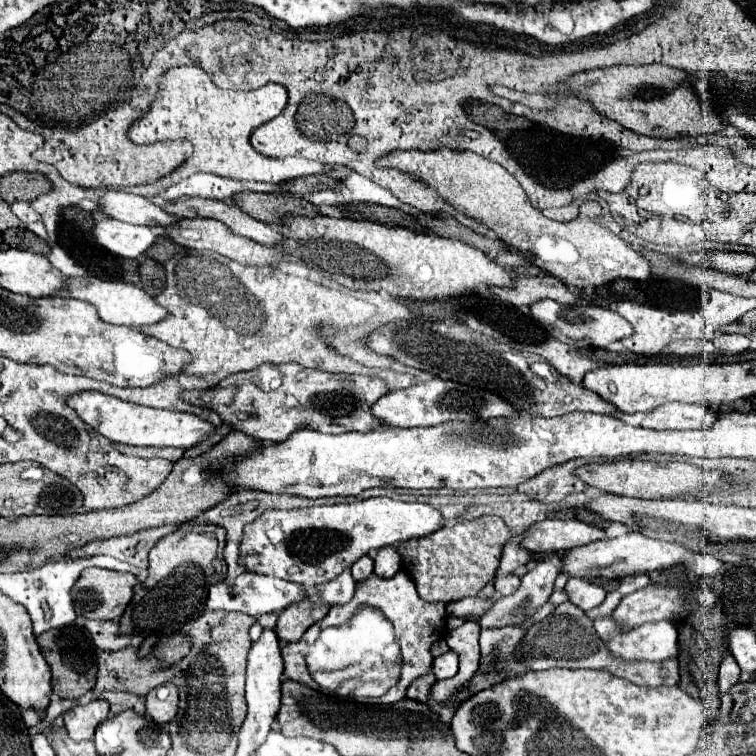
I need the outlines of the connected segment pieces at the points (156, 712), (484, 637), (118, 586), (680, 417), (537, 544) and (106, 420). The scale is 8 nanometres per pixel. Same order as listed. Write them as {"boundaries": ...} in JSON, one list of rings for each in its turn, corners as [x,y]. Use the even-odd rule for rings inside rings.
{"boundaries":[[[[167,683],[147,694],[147,716],[157,724],[169,724],[179,708],[177,686]]],[[[505,626],[505,628],[493,628],[493,630],[481,630],[481,656],[507,656],[513,654],[521,638],[525,636],[525,630],[521,626]]],[[[87,568],[83,570],[83,574],[79,576],[79,580],[75,582],[71,596],[73,596],[73,604],[75,604],[75,612],[83,618],[91,618],[91,620],[115,620],[117,616],[121,616],[127,608],[127,604],[133,598],[133,588],[139,584],[135,574],[129,572],[115,572],[115,570],[107,570],[107,568]]],[[[669,402],[647,414],[641,426],[653,430],[695,430],[695,428],[711,428],[715,420],[717,414],[705,406]]],[[[547,518],[527,528],[527,538],[523,540],[523,544],[535,554],[547,554],[547,552],[571,550],[603,538],[605,530],[597,526],[589,526],[579,520]]],[[[93,390],[69,396],[67,404],[69,404],[69,408],[73,408],[77,412],[77,416],[85,424],[89,424],[101,436],[105,436],[113,442],[131,444],[131,446],[159,446],[159,448],[171,446],[171,448],[187,450],[191,446],[199,444],[201,440],[205,440],[205,436],[213,432],[213,426],[195,414],[147,408],[147,406],[123,402],[121,398],[113,398],[109,394],[101,394],[101,392],[93,392]]]]}

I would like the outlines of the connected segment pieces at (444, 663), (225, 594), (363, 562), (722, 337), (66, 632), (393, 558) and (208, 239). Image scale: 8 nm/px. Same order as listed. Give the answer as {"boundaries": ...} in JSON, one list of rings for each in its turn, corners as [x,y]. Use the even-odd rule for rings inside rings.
{"boundaries":[[[[453,650],[441,654],[433,660],[433,674],[439,680],[453,678],[457,674],[457,668],[459,668],[459,662],[457,662],[457,654]]],[[[243,572],[235,580],[227,578],[227,580],[213,584],[209,588],[209,596],[207,596],[205,606],[209,610],[229,610],[229,612],[245,612],[251,616],[259,616],[259,614],[267,614],[267,612],[285,610],[291,604],[301,602],[303,598],[307,598],[307,592],[303,592],[301,586],[295,582],[287,582],[287,580],[281,580],[275,576]]],[[[361,556],[353,566],[351,566],[351,572],[353,572],[353,578],[359,582],[363,582],[369,574],[373,574],[373,560],[369,556]]],[[[719,334],[715,336],[715,346],[725,354],[739,354],[749,350],[749,338],[743,334]]],[[[71,624],[65,628],[47,630],[37,636],[37,644],[39,644],[47,664],[51,666],[53,692],[57,696],[67,698],[67,700],[77,700],[93,688],[95,678],[97,678],[97,654],[95,654],[95,644],[91,640],[91,634],[85,628]]],[[[395,546],[381,548],[375,556],[375,574],[381,578],[391,578],[401,570],[401,556]]],[[[181,218],[177,220],[177,224],[169,224],[163,228],[163,232],[175,242],[181,244],[185,248],[191,250],[213,250],[221,256],[227,256],[229,260],[235,260],[239,264],[255,264],[255,266],[265,266],[265,264],[277,264],[283,258],[283,252],[279,248],[263,248],[261,244],[243,238],[243,236],[235,236],[225,224],[217,222],[217,220],[209,220],[209,218]]]]}

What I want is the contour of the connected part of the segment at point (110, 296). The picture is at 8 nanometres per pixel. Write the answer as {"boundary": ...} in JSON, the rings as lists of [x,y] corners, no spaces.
{"boundary":[[[73,276],[69,278],[69,290],[65,288],[69,298],[77,298],[83,302],[89,302],[97,308],[97,314],[101,320],[107,324],[119,324],[119,326],[145,326],[145,324],[155,324],[165,318],[165,308],[159,306],[145,290],[141,290],[135,284],[121,282],[121,280],[103,280],[103,278],[79,278]]]}

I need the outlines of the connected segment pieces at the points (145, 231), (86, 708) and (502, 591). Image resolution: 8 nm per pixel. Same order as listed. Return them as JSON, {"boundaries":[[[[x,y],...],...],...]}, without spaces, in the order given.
{"boundaries":[[[[99,220],[93,226],[93,238],[105,250],[121,258],[137,258],[157,240],[149,226],[135,226],[119,220]]],[[[93,700],[87,704],[79,704],[65,712],[65,730],[73,740],[91,740],[95,728],[107,720],[109,716],[109,702],[107,700]]],[[[509,574],[509,576],[495,580],[495,590],[497,590],[499,596],[513,594],[517,588],[519,588],[519,576],[515,576],[515,574]]]]}

